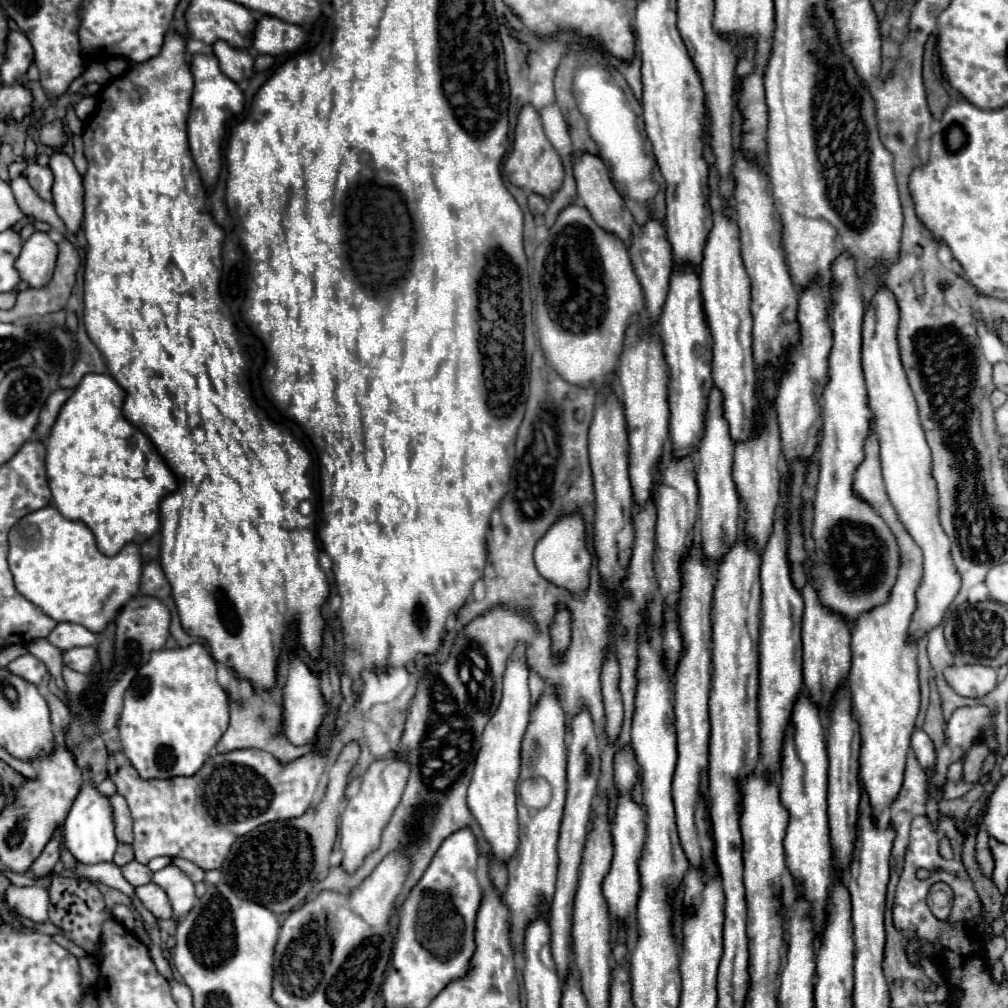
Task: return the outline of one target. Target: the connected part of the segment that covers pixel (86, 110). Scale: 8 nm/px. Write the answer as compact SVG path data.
M84 97L84 99L76 105L76 117L78 117L80 121L86 121L86 119L92 115L94 107L96 107L96 97Z

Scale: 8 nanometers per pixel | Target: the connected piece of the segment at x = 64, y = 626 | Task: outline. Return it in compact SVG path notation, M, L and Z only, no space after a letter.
M58 623L54 631L48 635L48 641L54 643L58 649L68 651L74 647L84 647L84 645L96 645L96 635L88 631L82 625L76 623Z

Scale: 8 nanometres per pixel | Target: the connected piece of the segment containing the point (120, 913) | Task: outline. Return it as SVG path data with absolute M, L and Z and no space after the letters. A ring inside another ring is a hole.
M116 905L112 911L114 911L114 919L116 919L118 923L122 923L128 931L134 929L134 915L132 915L132 911L130 911L128 907L124 907L124 905Z

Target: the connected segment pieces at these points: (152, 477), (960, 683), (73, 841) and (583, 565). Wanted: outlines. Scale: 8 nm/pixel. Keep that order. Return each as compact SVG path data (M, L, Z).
M86 375L80 385L74 389L74 393L70 395L70 399L64 403L52 431L50 431L50 437L46 441L46 473L48 473L48 483L50 483L50 489L52 489L52 499L54 499L54 505L58 507L58 511L62 511L62 515L70 521L82 521L86 527L90 527L90 531L94 533L96 537L96 543L98 543L98 549L104 553L104 555L116 555L126 543L132 543L134 539L136 541L142 541L142 539L148 539L152 537L158 529L160 529L160 503L162 499L166 499L170 493L174 493L178 489L178 481L174 479L174 473L170 471L170 467L166 465L166 461L158 455L158 451L154 451L154 445L150 443L150 439L138 431L138 427L134 427L132 423L128 423L122 415L122 399L126 397L126 393L122 391L122 387L116 383L116 379L112 375Z
M948 667L946 681L958 695L970 699L986 697L998 685L992 667Z
M86 783L82 791L78 793L64 825L64 845L70 849L70 853L80 861L80 863L102 863L102 861L112 861L118 841L114 835L114 815L112 815L112 805L106 795L102 795L96 787L96 783Z
M578 511L566 513L552 523L552 527L546 531L546 535L542 535L542 539L536 543L534 561L536 561L538 573L544 579L554 583L556 587L566 589L574 597L582 597L588 591L592 555L586 545L586 525L584 525L584 519Z

